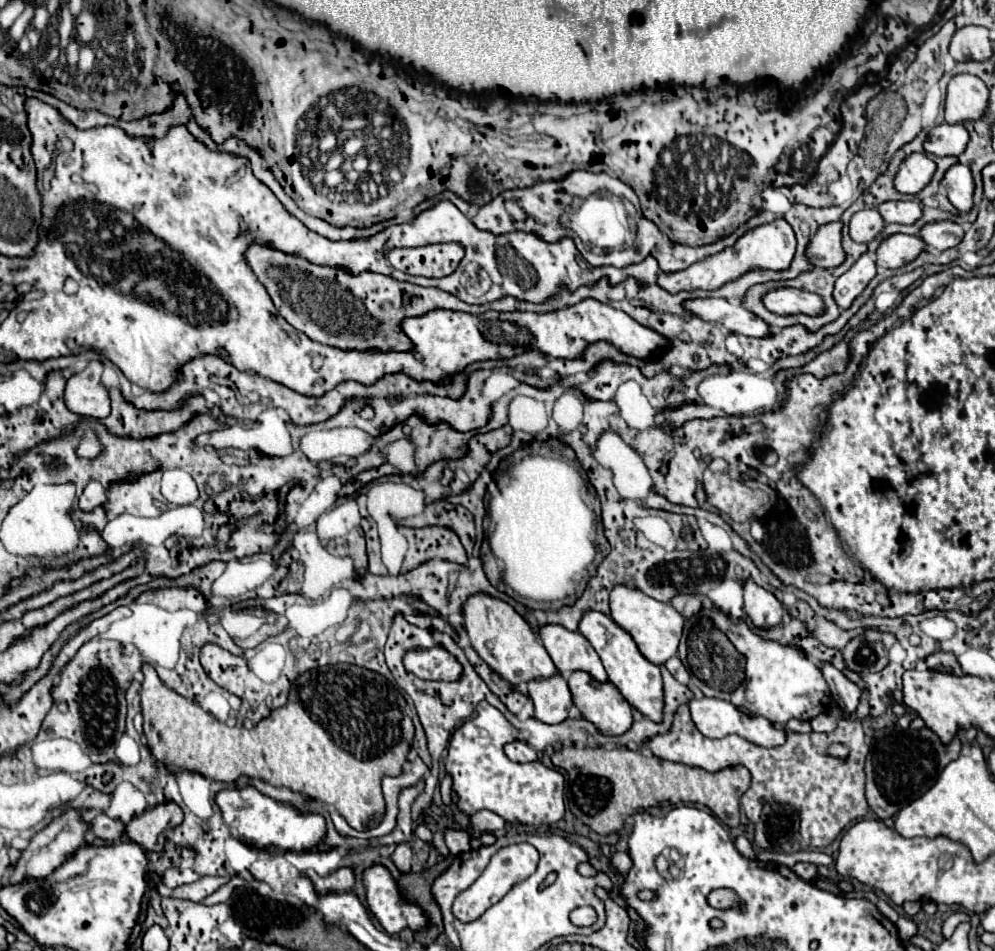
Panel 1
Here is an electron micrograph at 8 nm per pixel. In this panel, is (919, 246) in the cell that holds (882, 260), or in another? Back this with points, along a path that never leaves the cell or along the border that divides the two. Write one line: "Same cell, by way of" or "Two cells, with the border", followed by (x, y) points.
Same cell, by way of (900, 248)

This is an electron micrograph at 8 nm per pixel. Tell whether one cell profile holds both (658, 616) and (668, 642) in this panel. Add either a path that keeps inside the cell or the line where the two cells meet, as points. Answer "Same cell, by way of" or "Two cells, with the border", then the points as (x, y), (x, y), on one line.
Same cell, by way of (664, 629)

